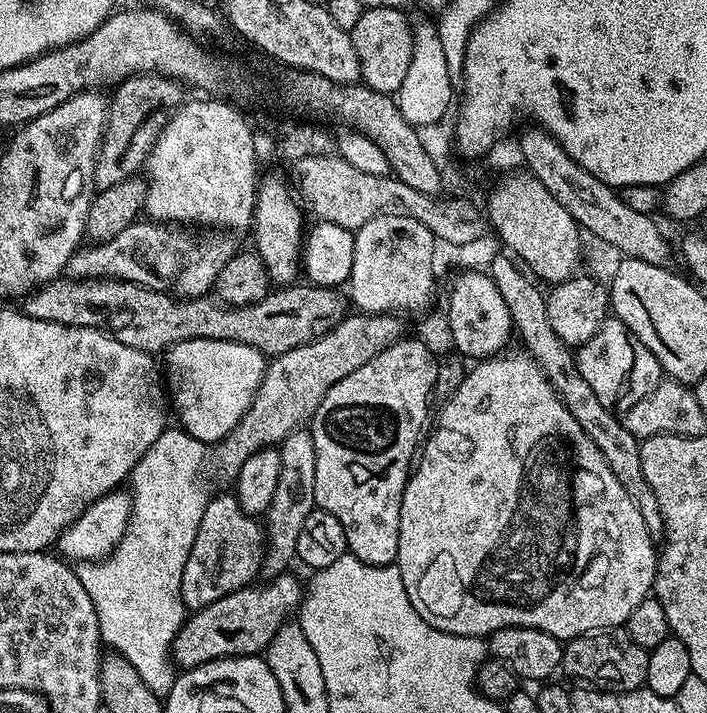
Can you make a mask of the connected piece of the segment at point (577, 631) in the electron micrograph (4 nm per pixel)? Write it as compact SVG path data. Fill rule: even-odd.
M523 350L512 351L481 359L465 371L462 386L443 401L444 409L436 420L437 428L432 437L423 441L418 463L411 469L402 494L398 554L394 561L402 574L402 586L406 586L414 610L418 610L425 622L455 636L487 638L503 628L537 628L567 642L587 632L599 632L601 628L627 625L634 606L649 596L656 583L658 548L654 537L646 530L646 522L642 522L642 514L638 514L634 502L630 502L630 494L622 490L618 478L614 478L614 470L610 470L606 458L602 458L602 450L598 450L598 446L586 438L586 430L574 422L574 414L566 410L559 394L548 385L538 362Z

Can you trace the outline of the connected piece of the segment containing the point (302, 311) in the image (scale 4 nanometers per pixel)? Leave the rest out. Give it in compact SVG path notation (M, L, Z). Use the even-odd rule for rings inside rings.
M57 278L27 293L22 310L30 318L97 328L118 338L118 342L126 342L126 346L134 346L134 350L153 354L163 353L178 342L202 338L242 342L254 346L265 357L275 358L286 350L314 342L342 319L340 292L335 287L300 283L273 287L266 298L253 304L225 304L211 295L181 298L171 291L138 286L129 280Z

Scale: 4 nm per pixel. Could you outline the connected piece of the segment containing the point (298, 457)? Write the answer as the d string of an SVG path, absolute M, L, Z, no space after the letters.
M307 427L296 428L278 445L282 466L278 473L278 487L274 489L274 498L270 502L266 519L262 527L266 537L264 541L264 557L260 563L259 575L265 581L276 576L285 575L288 568L296 560L298 533L302 530L302 522L306 522L306 514L316 507L314 498L314 438Z

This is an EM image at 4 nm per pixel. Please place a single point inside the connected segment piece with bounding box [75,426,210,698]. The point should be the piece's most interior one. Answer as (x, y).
(137, 588)

